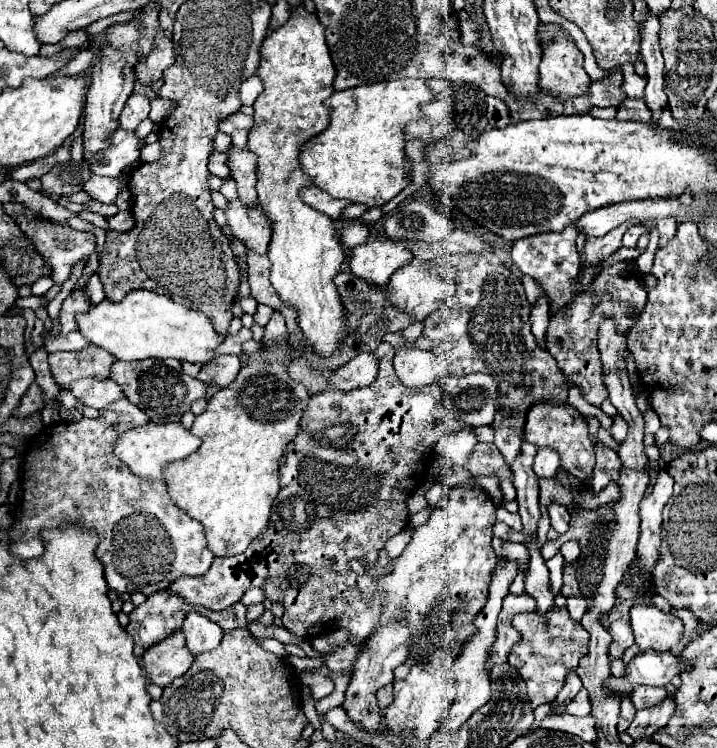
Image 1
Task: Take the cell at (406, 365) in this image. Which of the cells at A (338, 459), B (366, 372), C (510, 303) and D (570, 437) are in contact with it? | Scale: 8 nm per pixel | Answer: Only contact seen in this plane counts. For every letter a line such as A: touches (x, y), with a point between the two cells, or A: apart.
A: touches (401, 381)
B: apart
C: touches (435, 366)
D: apart

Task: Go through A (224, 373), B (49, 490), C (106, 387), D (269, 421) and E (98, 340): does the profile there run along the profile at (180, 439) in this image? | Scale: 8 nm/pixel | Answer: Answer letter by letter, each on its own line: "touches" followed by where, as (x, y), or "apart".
A: apart
B: touches (123, 462)
C: apart
D: touches (187, 456)
E: apart

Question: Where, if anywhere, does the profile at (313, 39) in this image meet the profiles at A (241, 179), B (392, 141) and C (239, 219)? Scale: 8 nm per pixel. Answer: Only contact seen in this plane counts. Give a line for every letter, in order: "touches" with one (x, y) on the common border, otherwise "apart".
A: touches (255, 174)
B: touches (311, 138)
C: touches (271, 226)

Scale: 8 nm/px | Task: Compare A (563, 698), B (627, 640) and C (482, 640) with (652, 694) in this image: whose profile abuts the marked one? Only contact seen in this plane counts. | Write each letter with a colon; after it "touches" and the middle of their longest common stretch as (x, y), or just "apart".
A: apart
B: apart
C: apart

